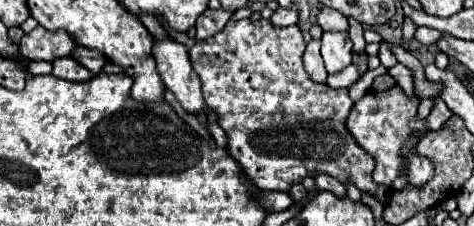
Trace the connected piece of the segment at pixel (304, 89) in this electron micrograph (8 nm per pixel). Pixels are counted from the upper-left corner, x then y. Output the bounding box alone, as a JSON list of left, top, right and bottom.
[189,18,391,206]

